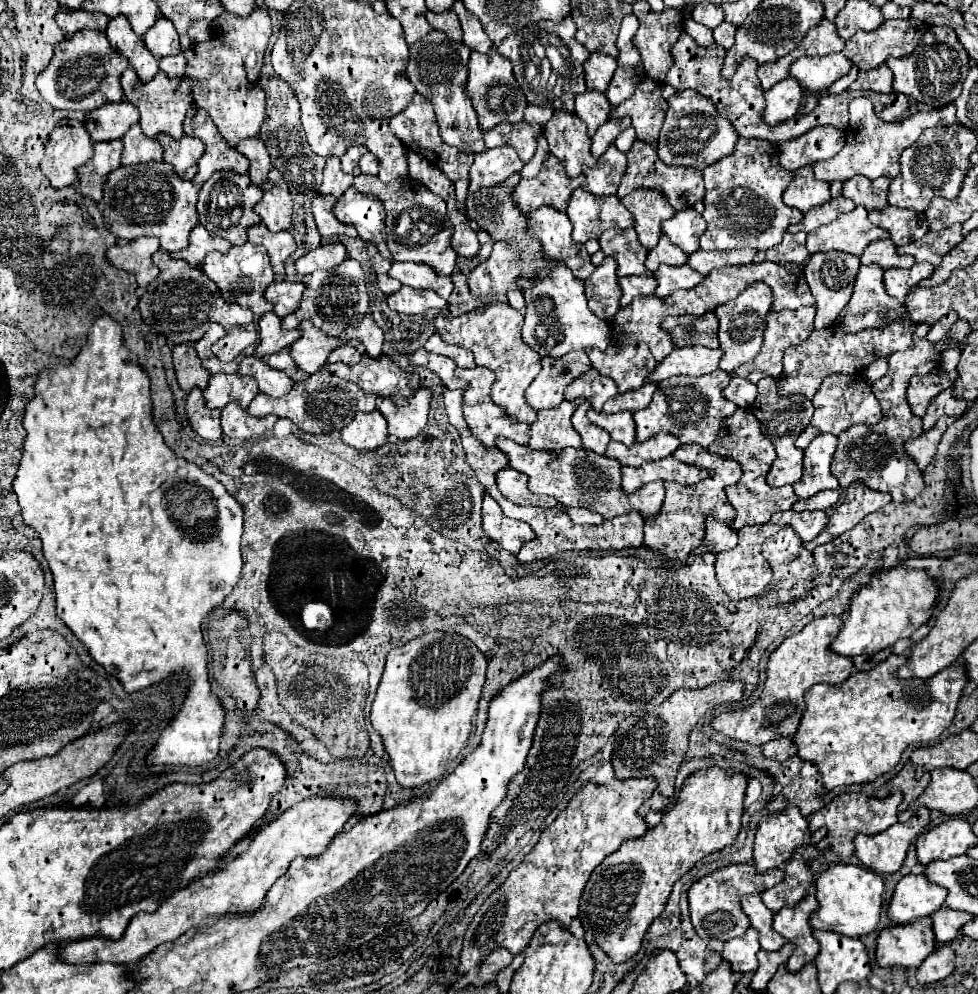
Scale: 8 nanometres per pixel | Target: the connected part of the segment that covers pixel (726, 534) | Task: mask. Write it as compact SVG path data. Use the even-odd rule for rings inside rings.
M712 511L704 515L704 523L706 523L706 535L704 535L704 541L700 543L700 547L696 547L696 549L702 549L702 553L704 551L720 553L720 551L732 549L736 545L736 533L730 527L730 523L718 521Z

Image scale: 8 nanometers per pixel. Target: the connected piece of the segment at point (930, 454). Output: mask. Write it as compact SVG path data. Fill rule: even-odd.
M946 415L940 417L930 431L924 431L920 437L906 441L904 447L906 447L908 455L916 461L920 471L924 471L930 465L930 461L934 459L934 453L936 453L936 447L940 443L940 437L946 431L946 419L948 419Z

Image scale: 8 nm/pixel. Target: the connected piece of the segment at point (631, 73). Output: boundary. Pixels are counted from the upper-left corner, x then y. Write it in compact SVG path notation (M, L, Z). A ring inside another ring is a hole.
M632 13L626 15L622 19L620 35L616 41L616 47L620 49L620 53L616 57L618 67L604 93L614 107L620 105L622 101L626 101L634 93L636 85L646 77L646 73L642 69L642 59L638 57L638 51L632 45L632 35L636 33L636 29L638 29L636 15L632 15Z

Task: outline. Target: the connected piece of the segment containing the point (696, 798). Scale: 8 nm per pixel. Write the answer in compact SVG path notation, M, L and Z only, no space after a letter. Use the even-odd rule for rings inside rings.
M706 767L692 773L684 781L676 803L662 815L656 827L652 827L644 837L624 841L618 851L608 855L592 871L582 893L578 917L588 937L592 939L592 943L598 943L604 949L604 953L610 959L614 959L614 963L624 963L638 953L646 929L664 911L674 881L678 881L686 871L690 871L702 857L734 843L740 829L740 817L744 813L746 785L748 785L748 777L738 769Z

